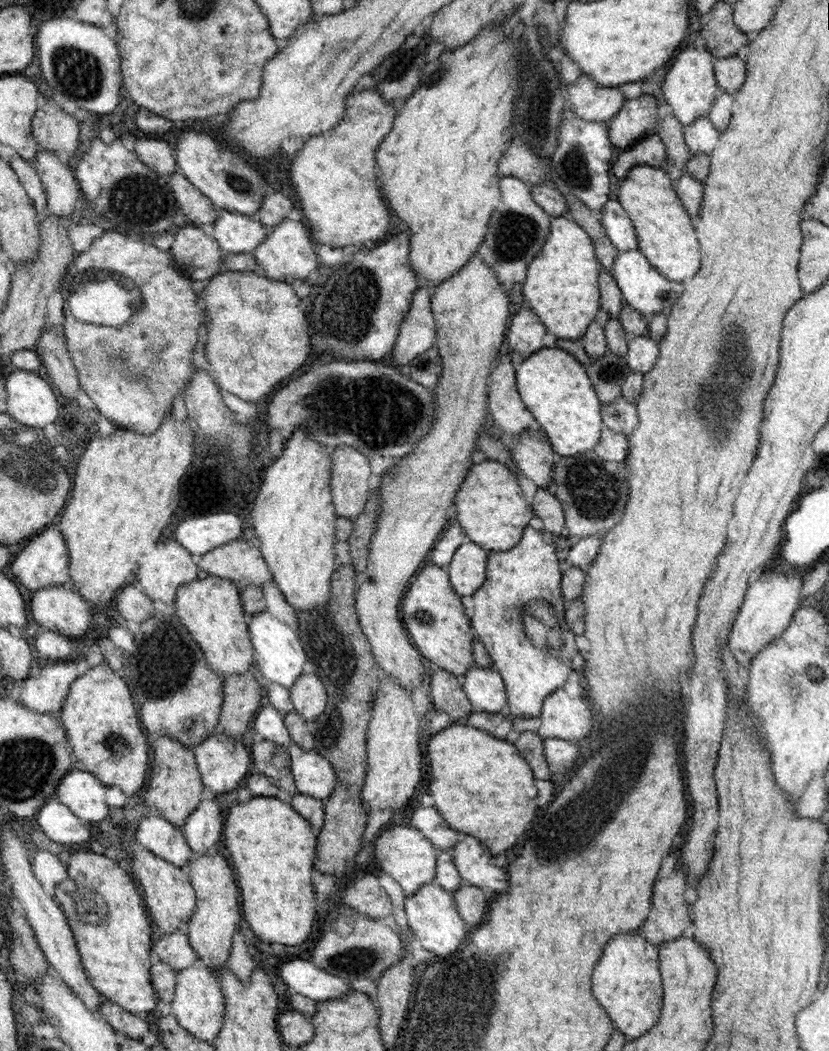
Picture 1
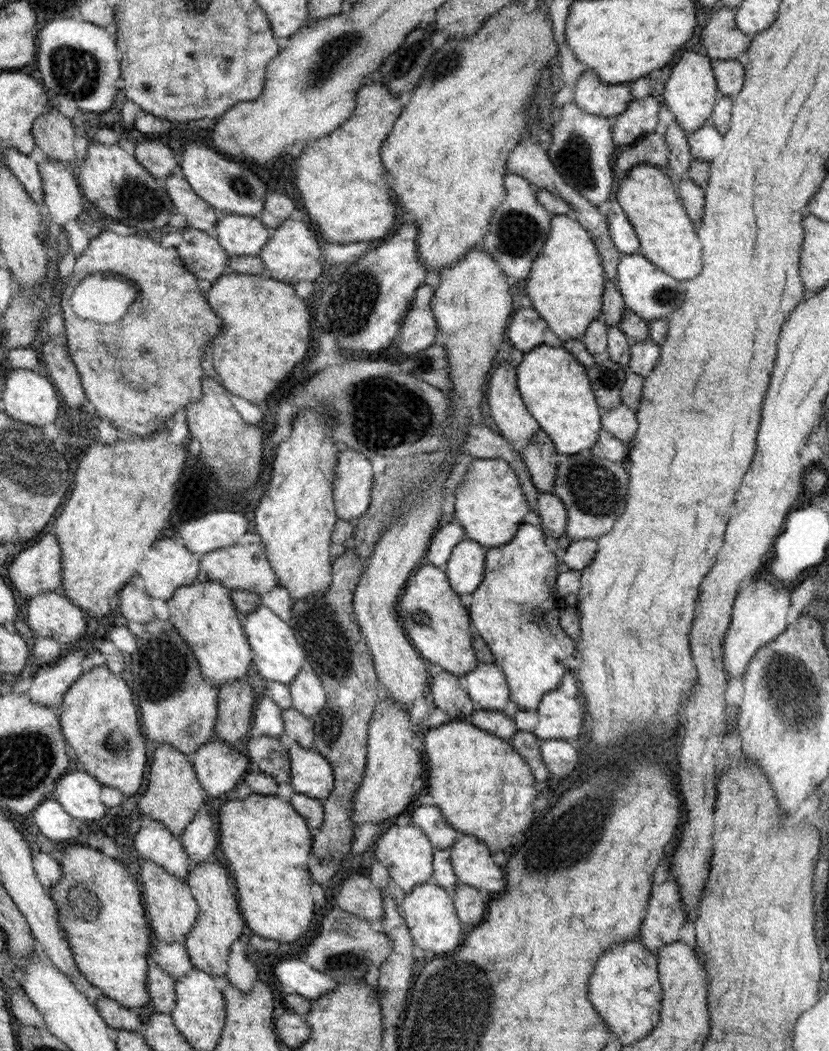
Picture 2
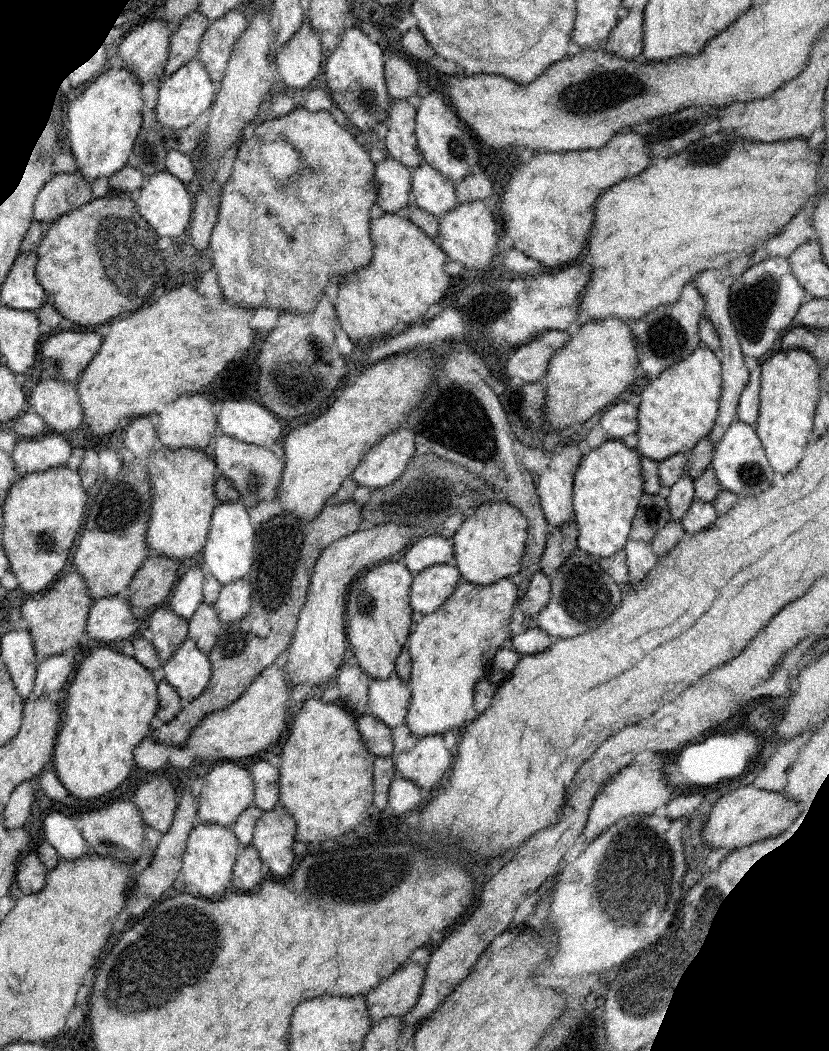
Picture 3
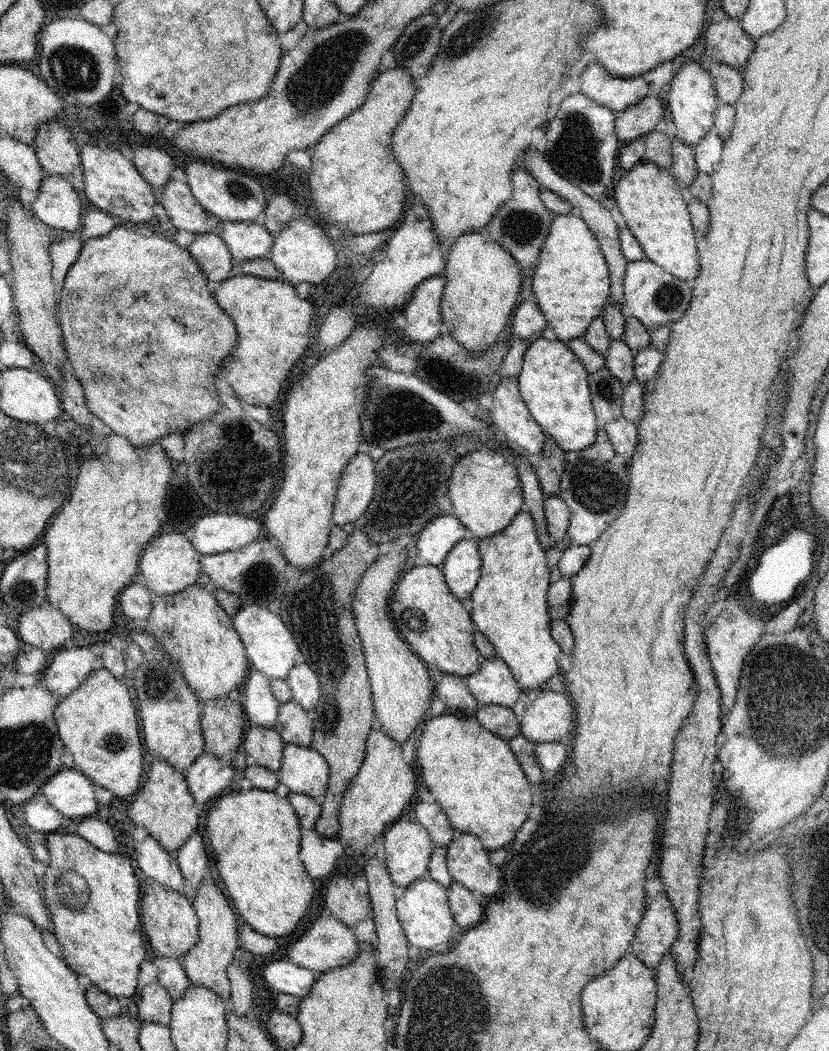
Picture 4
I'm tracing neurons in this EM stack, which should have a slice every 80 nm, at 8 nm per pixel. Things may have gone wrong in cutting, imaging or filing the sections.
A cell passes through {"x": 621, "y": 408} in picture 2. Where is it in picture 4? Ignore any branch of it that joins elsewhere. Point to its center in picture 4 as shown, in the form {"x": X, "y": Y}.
{"x": 623, "y": 434}

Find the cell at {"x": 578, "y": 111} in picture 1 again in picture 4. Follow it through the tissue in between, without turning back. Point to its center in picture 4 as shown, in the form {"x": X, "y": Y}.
{"x": 600, "y": 85}

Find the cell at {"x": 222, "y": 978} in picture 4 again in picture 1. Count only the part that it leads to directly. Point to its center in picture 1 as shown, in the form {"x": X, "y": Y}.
{"x": 210, "y": 932}

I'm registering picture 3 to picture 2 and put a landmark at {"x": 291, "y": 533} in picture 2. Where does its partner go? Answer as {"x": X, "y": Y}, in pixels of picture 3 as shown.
{"x": 308, "y": 463}

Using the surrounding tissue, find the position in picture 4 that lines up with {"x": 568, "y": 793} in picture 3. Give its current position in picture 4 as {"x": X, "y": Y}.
{"x": 691, "y": 663}

